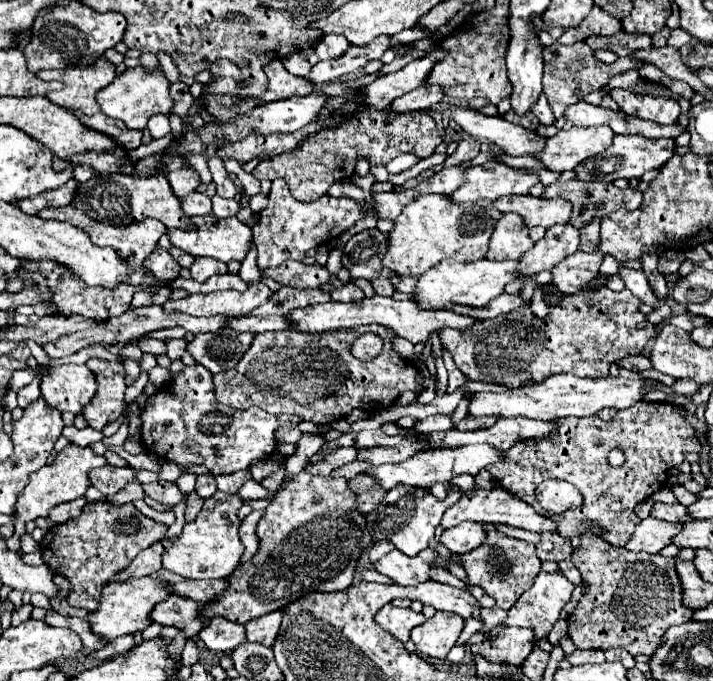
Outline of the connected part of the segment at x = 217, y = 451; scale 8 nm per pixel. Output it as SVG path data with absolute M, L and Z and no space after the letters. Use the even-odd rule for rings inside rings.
M195 364L175 374L167 390L161 388L147 398L141 410L141 438L149 452L167 462L181 466L203 464L213 476L217 476L245 470L253 460L269 458L275 450L273 430L281 426L295 428L299 420L299 416L273 416L255 406L235 410L215 402L211 372L201 364Z

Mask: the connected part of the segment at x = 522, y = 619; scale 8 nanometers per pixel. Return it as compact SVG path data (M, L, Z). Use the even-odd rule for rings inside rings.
M539 572L539 576L535 578L533 588L529 588L529 590L515 602L515 606L507 612L507 618L505 618L499 626L495 626L495 628L491 628L491 630L487 632L487 638L497 638L499 632L501 632L505 626L521 626L521 628L531 628L531 630L535 632L533 644L537 644L541 638L545 638L545 636L551 632L553 624L559 620L559 612L561 612L561 608L567 604L567 600L571 598L573 588L575 588L575 586L573 586L561 572L557 572L557 574Z

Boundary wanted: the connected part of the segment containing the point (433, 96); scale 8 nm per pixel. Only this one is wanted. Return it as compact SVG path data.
M419 86L403 96L399 96L395 102L391 102L389 110L393 112L415 112L415 110L425 110L435 106L437 102L441 102L443 98L443 88L439 86Z

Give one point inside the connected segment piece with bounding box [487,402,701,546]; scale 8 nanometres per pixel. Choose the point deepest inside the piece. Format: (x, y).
(654, 437)

